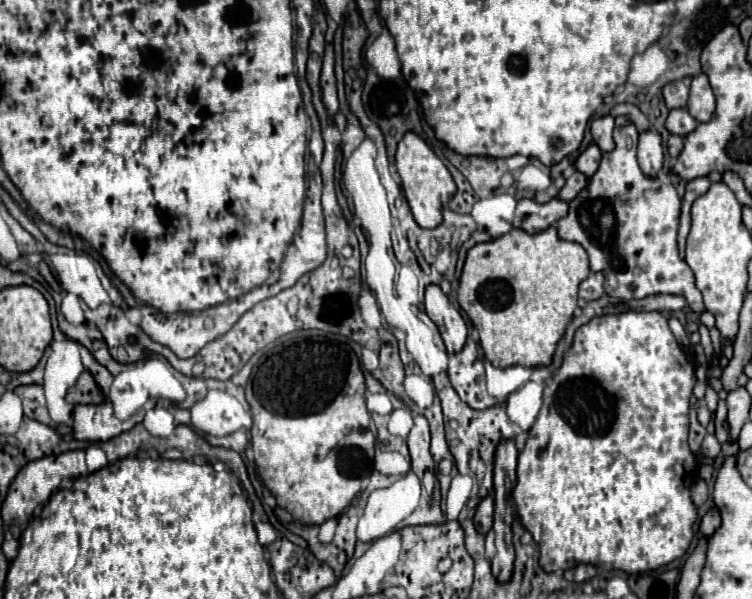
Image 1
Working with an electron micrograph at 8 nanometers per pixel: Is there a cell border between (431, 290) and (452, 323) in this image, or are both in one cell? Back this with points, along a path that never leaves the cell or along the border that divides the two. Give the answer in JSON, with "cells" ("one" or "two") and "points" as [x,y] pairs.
{"cells":"one","points":[[447,317]]}

